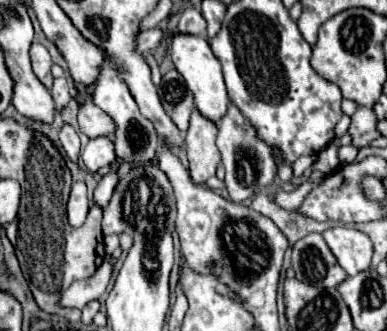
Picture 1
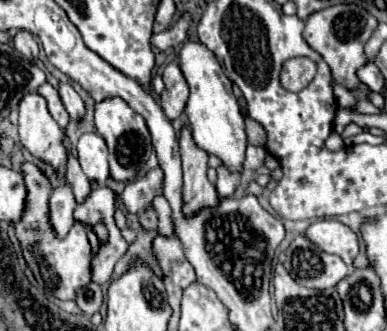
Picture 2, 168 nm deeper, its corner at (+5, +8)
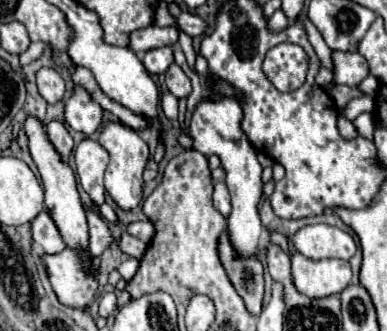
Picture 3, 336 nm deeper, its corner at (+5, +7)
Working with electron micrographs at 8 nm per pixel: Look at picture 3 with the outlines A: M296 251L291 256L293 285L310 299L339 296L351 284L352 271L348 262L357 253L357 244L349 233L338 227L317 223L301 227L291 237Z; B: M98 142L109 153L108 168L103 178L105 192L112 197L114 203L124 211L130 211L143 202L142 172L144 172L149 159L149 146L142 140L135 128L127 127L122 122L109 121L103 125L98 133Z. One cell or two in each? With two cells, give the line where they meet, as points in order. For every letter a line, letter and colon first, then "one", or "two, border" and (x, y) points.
A: two, border (295, 252), (299, 252), (312, 260), (340, 258), (347, 262)
B: one

